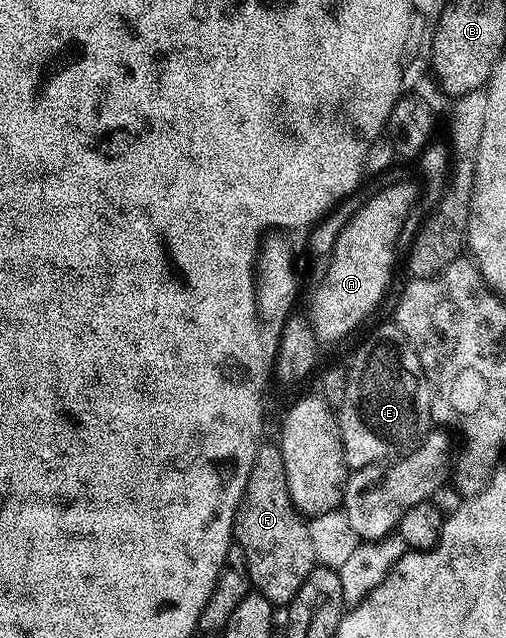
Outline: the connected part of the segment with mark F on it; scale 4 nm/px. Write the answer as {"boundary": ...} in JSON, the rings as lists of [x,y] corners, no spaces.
{"boundary":[[[263,442],[256,450],[234,519],[233,543],[237,551],[238,548],[242,551],[240,560],[253,591],[275,606],[290,605],[296,598],[296,590],[304,586],[304,578],[316,567],[310,525],[292,502],[282,449],[277,443]]]}

